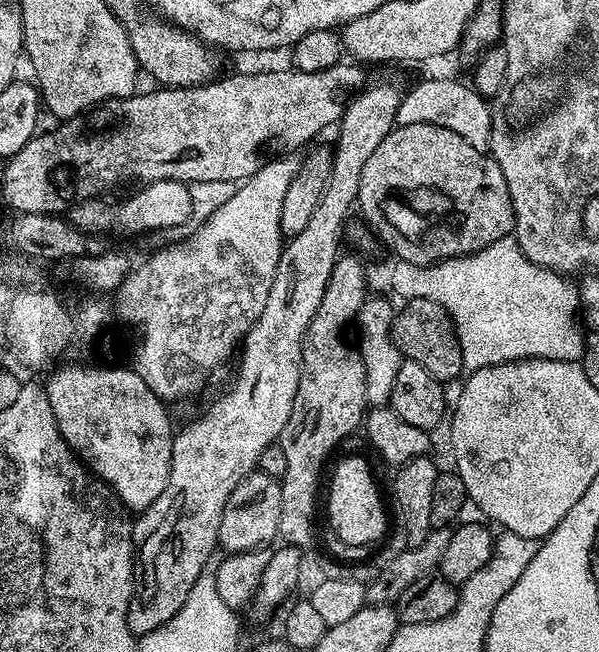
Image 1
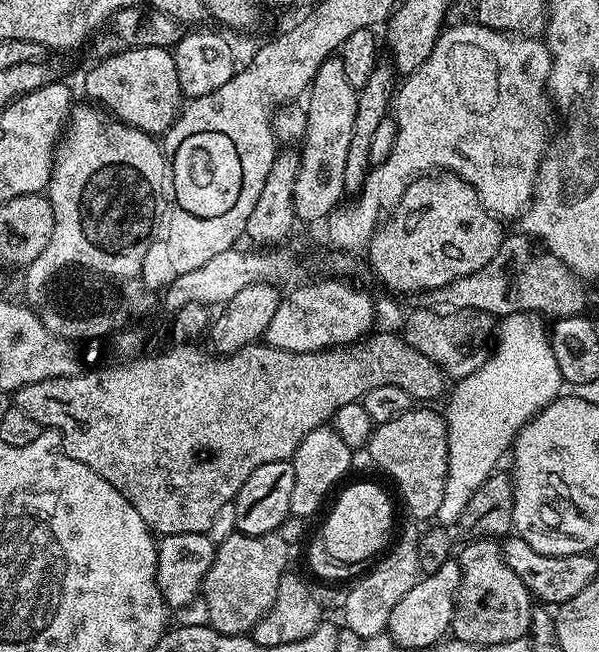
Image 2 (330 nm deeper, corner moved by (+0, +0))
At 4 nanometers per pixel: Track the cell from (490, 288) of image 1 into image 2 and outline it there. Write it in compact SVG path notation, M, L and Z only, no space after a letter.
M519 312L503 317L498 324L498 339L488 360L481 368L474 370L474 374L455 381L446 396L448 481L446 491L442 493L442 506L438 506L435 517L441 525L452 526L465 519L470 509L470 498L474 498L474 490L478 490L478 486L482 486L482 482L486 482L486 478L497 471L496 463L503 456L505 459L513 440L524 429L524 425L538 415L551 400L561 395L563 384L564 379L558 370L558 362L554 359L550 328L545 317L534 312Z

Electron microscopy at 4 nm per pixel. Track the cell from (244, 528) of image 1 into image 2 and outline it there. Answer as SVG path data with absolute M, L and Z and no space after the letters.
M232 530L224 541L216 544L214 562L204 579L202 599L206 602L208 624L227 636L243 636L251 633L252 628L274 606L274 598L278 594L278 582L284 573L289 571L288 552L290 545L282 542L279 531L261 536L250 536Z

